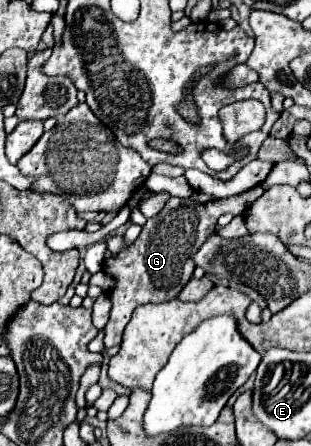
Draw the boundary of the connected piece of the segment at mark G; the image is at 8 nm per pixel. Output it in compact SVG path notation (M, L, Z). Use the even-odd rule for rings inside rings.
M169 198L165 208L149 218L139 238L117 256L111 256L103 264L103 272L115 280L109 292L113 302L109 322L105 326L105 346L117 346L123 330L131 320L133 310L145 302L169 302L177 298L183 286L193 276L193 252L211 236L217 226L217 218L223 214L223 200L197 202L193 198Z

